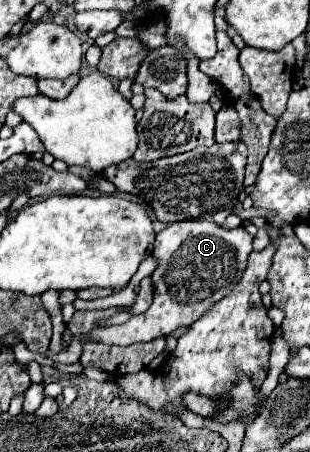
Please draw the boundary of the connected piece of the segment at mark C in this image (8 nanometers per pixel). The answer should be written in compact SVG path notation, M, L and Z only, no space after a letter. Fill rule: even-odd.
M175 221L167 225L157 233L151 255L157 261L153 271L155 297L151 307L123 325L99 327L91 335L109 345L131 345L135 341L151 341L163 333L171 335L189 329L203 313L207 313L207 309L211 309L211 305L231 293L233 283L239 281L243 269L247 269L247 257L253 251L251 243L253 237L245 227L225 229L213 221Z

